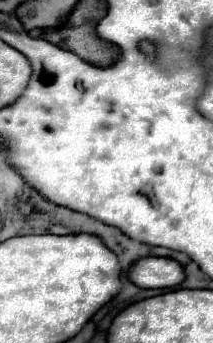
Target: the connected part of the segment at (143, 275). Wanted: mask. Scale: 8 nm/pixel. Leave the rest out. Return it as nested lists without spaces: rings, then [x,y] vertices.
[[[147,257],[131,267],[129,277],[135,285],[145,289],[171,289],[185,281],[185,269],[175,259]]]

